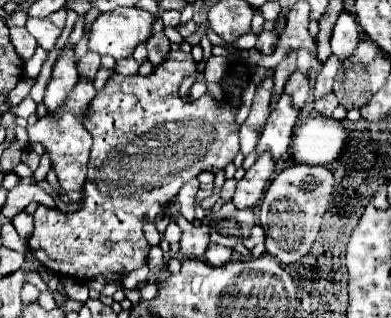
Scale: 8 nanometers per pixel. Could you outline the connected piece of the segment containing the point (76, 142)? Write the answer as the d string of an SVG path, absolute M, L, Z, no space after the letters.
M80 78L76 88L68 94L64 106L60 106L56 118L44 116L34 126L28 126L28 142L40 142L52 156L52 168L56 170L58 182L64 190L82 190L86 182L86 172L92 148L92 136L84 126L84 116L88 116L88 108L92 102L92 94L96 94L92 80Z

